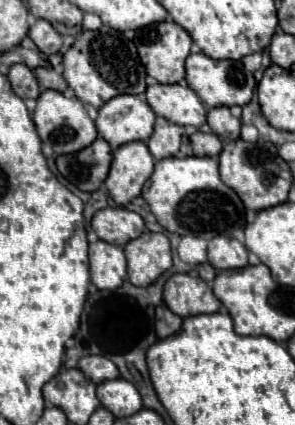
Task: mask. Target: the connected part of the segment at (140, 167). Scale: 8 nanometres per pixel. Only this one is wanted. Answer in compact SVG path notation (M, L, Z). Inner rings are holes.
M133 141L129 145L121 145L113 155L111 171L105 179L111 199L117 205L129 205L135 197L141 195L141 189L151 177L153 167L155 159L145 142Z

